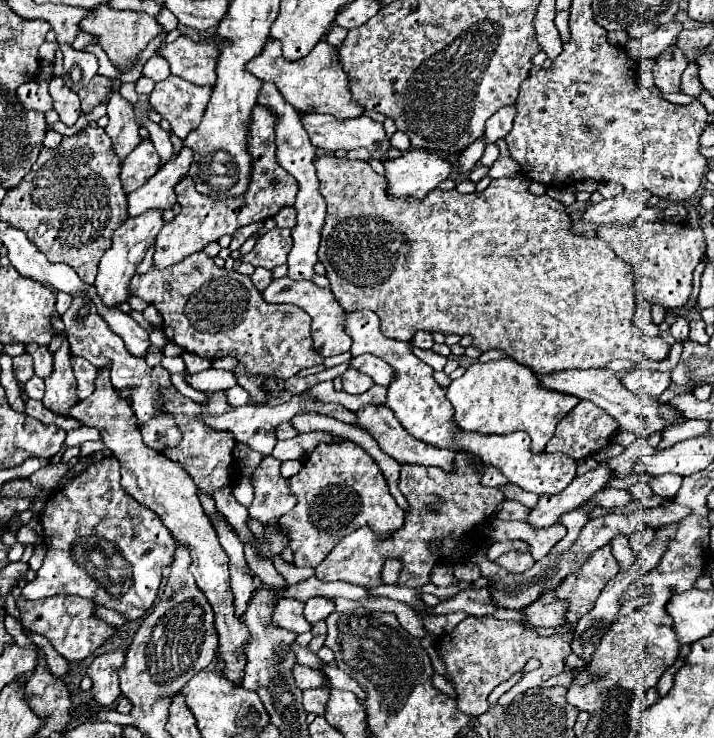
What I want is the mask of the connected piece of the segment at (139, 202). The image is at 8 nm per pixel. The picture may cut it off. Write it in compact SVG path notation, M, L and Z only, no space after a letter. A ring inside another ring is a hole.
M183 146L175 160L169 160L149 182L145 182L135 192L127 194L129 202L129 218L141 216L147 210L169 210L173 208L175 200L175 184L189 172L189 164L193 160L193 150Z

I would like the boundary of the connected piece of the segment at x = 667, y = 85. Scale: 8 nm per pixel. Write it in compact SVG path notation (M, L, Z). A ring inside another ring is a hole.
M667 48L661 52L653 66L653 82L663 94L679 92L679 80L683 70L687 68L689 58L683 54L681 48Z

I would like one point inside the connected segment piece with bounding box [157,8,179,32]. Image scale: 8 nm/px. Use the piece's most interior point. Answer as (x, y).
(167, 20)

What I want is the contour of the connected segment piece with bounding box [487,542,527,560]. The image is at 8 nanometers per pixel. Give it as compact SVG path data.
M495 542L495 544L489 546L487 556L489 556L489 560L495 560L497 556L501 556L501 554L505 554L505 552L509 552L509 550L527 552L527 544L523 544L523 542Z

